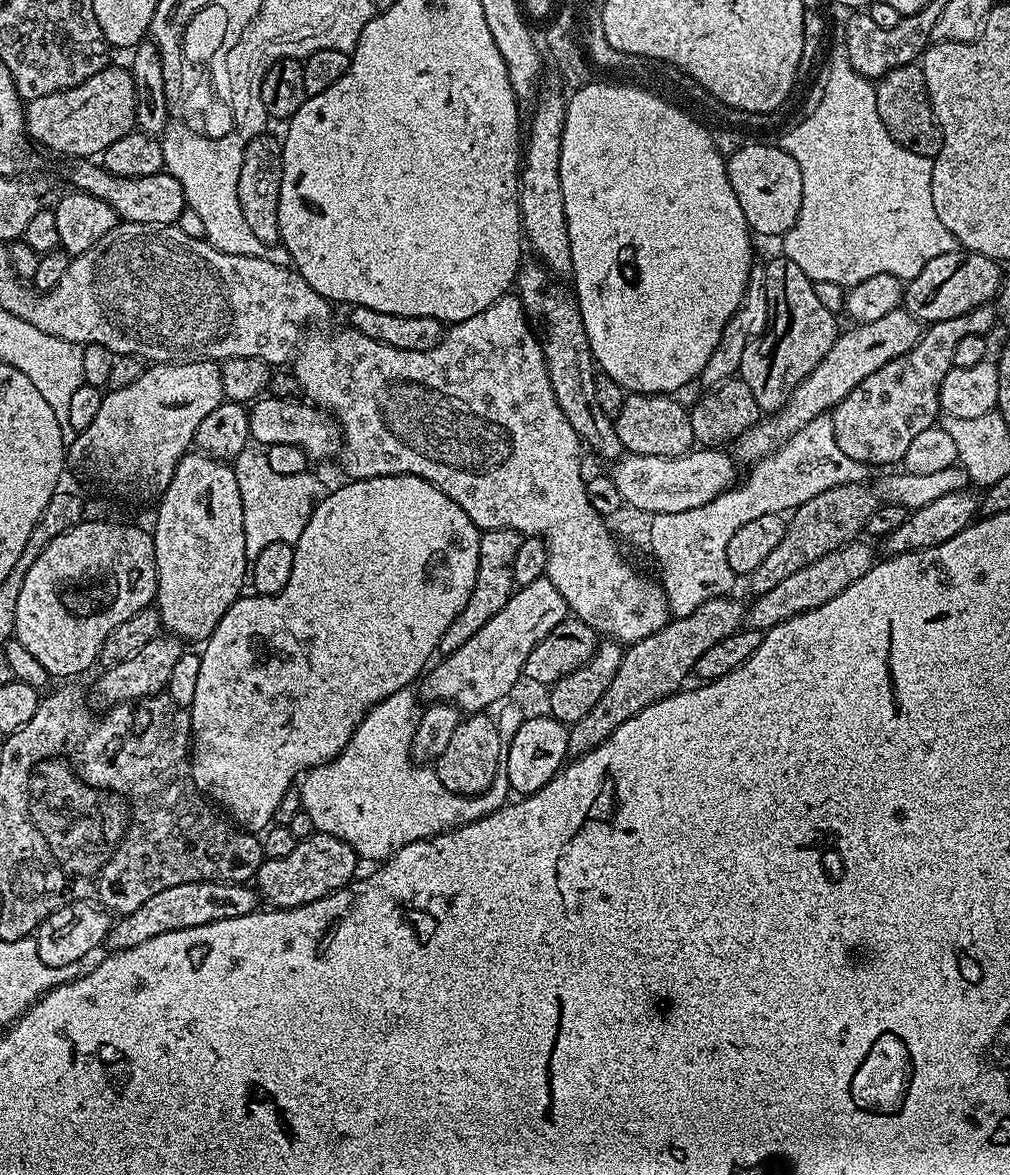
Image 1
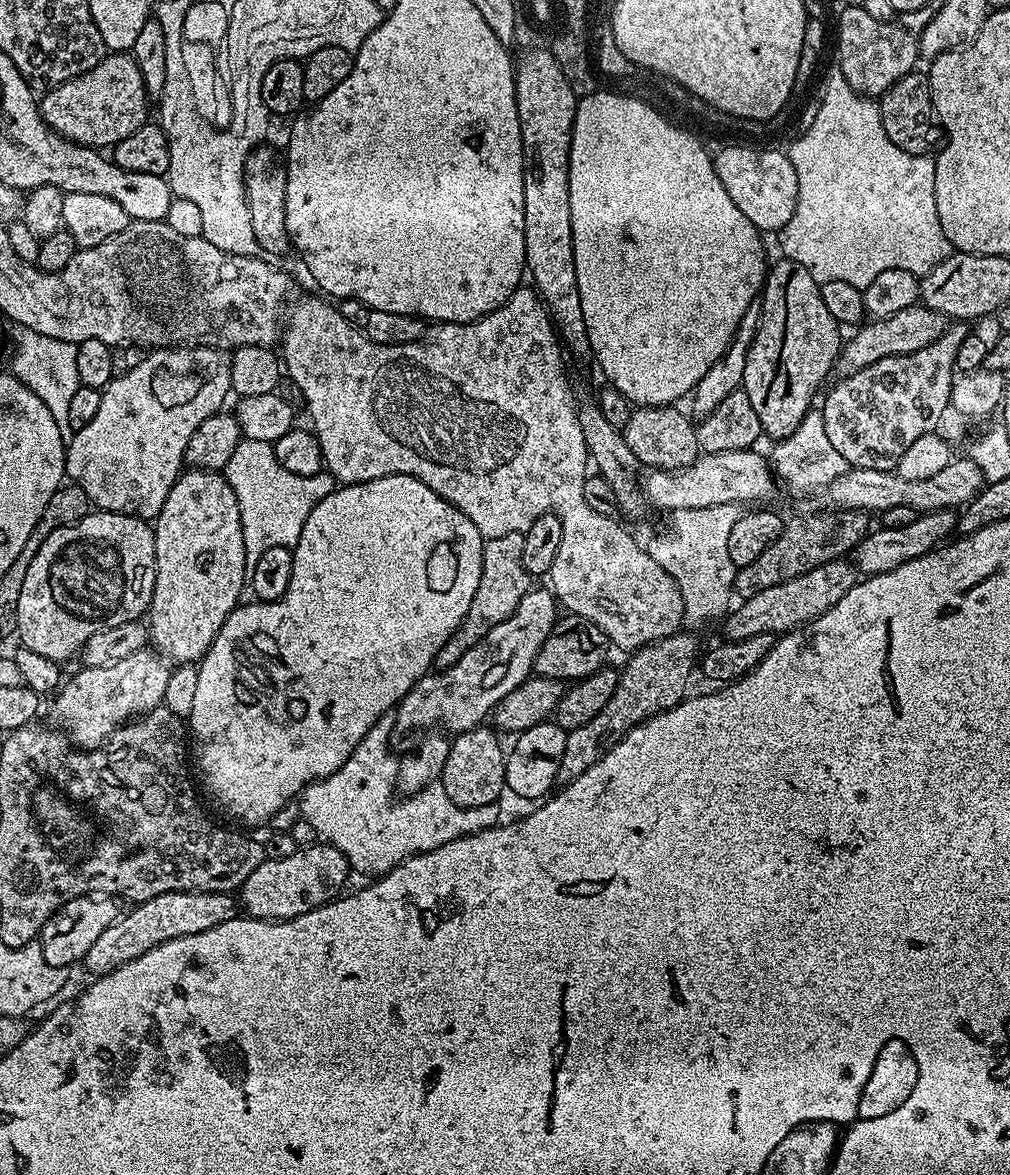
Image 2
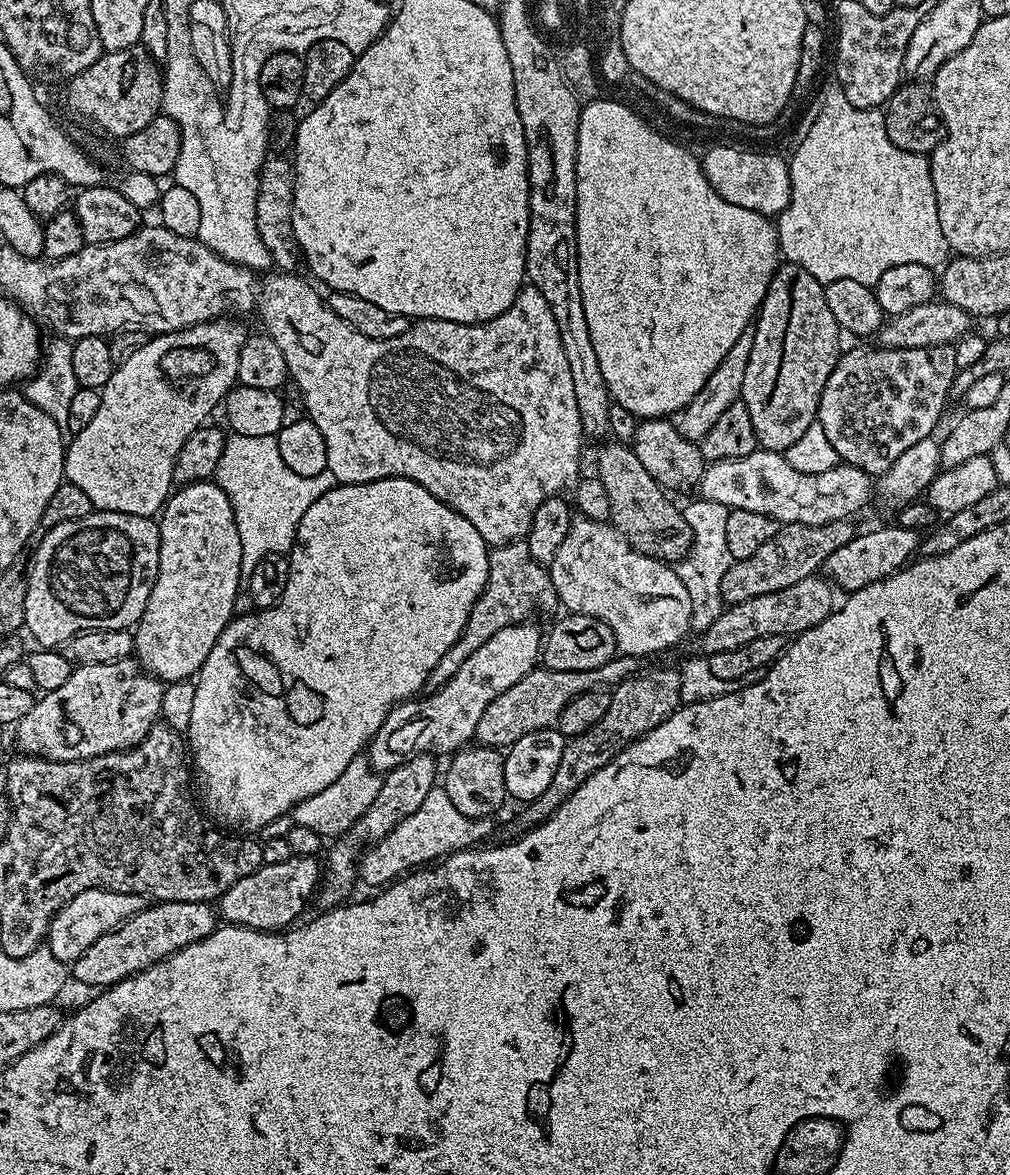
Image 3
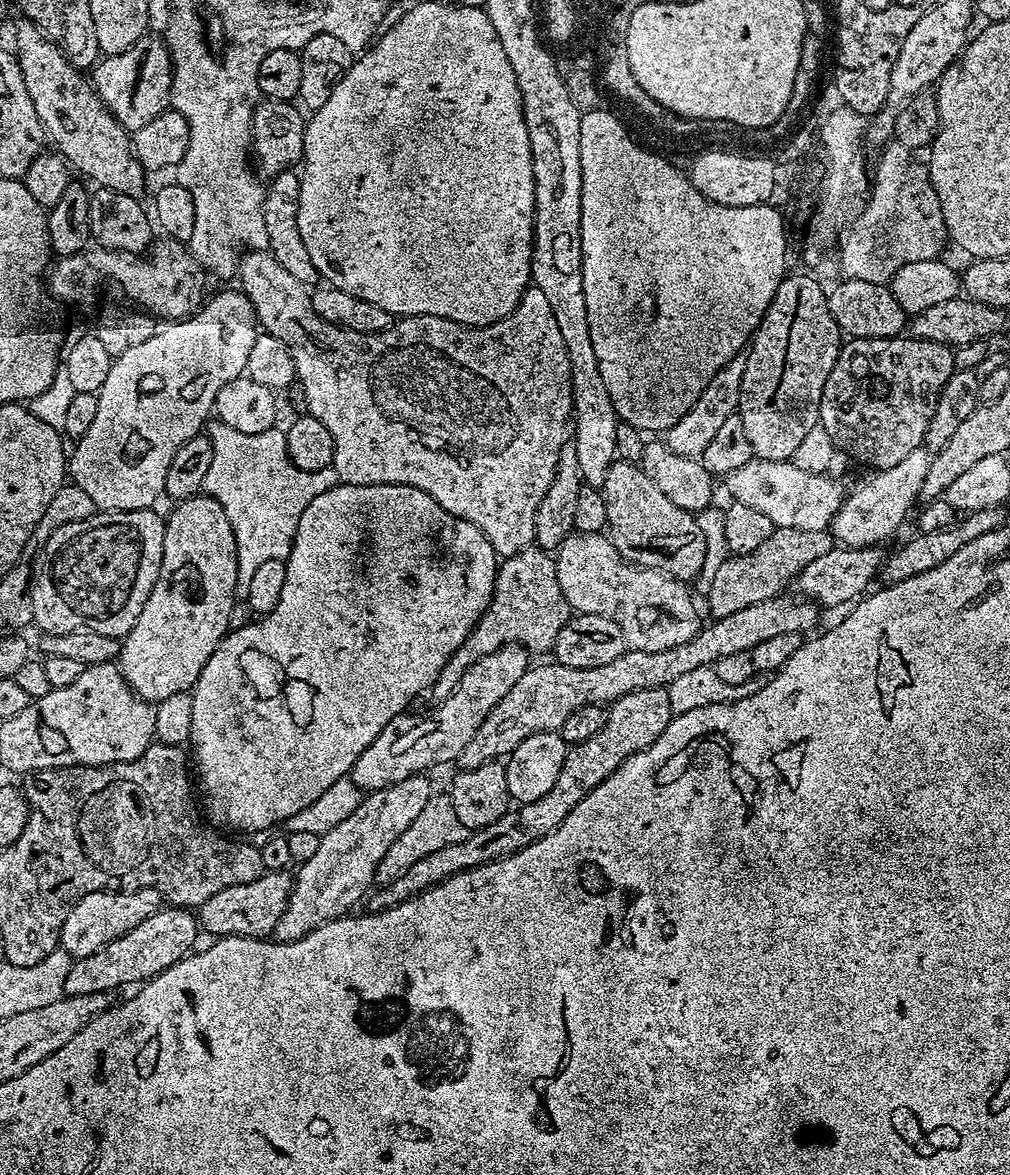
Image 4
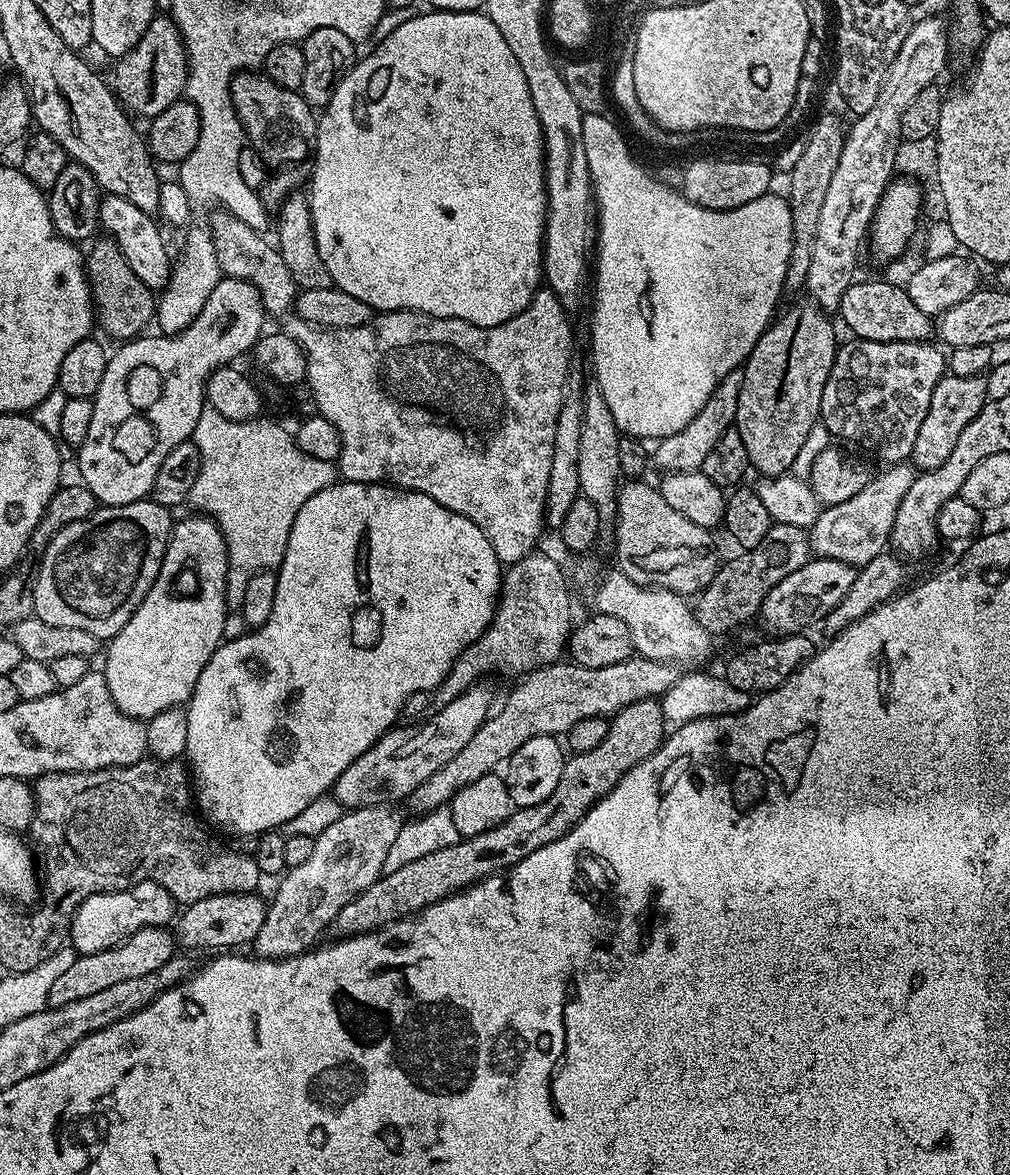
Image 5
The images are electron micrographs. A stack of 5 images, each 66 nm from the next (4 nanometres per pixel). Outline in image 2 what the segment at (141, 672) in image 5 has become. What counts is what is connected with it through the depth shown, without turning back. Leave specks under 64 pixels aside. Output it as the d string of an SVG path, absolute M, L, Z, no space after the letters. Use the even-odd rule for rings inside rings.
M201 468L181 471L180 477L174 482L162 510L157 514L154 521L156 534L156 581L154 582L154 594L151 602L148 603L146 623L148 626L148 639L151 647L159 652L161 656L169 661L181 664L196 664L210 650L218 630L222 630L222 622L241 603L240 591L246 588L246 573L250 565L246 562L246 550L242 538L242 518L238 510L238 498L234 498L234 490L230 490L228 479L220 472L204 472Z

